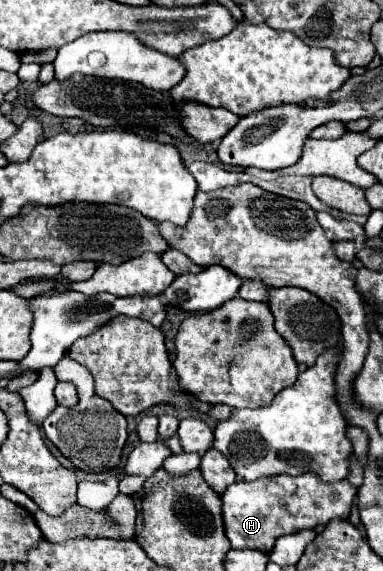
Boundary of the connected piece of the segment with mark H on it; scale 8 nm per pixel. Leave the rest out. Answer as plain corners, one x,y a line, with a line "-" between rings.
303,473
297,477
275,475
257,481
235,481
221,495
225,535
233,549
257,549
269,553
281,535
315,529
333,519
349,519
357,487
347,479
323,483
317,473

